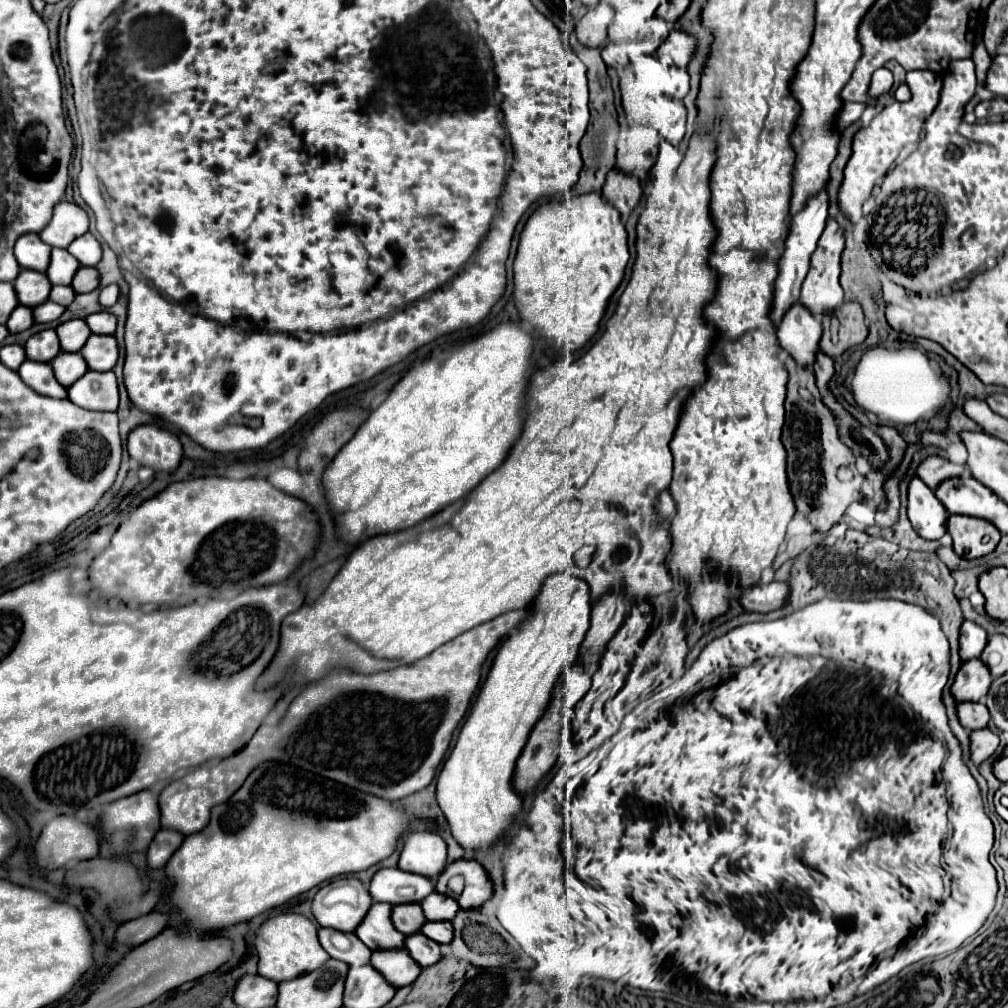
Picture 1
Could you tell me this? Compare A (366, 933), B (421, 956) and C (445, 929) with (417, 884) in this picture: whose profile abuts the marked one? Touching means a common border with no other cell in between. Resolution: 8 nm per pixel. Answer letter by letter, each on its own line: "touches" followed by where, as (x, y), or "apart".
A: touches (384, 902)
B: apart
C: apart

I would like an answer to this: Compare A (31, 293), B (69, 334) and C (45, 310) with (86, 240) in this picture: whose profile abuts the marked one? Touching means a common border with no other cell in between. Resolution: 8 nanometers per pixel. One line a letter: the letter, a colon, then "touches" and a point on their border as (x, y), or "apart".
A: apart
B: apart
C: apart

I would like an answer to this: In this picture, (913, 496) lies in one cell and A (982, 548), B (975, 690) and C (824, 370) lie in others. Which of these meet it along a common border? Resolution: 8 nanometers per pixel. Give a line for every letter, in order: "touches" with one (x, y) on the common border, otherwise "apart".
A: touches (944, 524)
B: apart
C: apart

